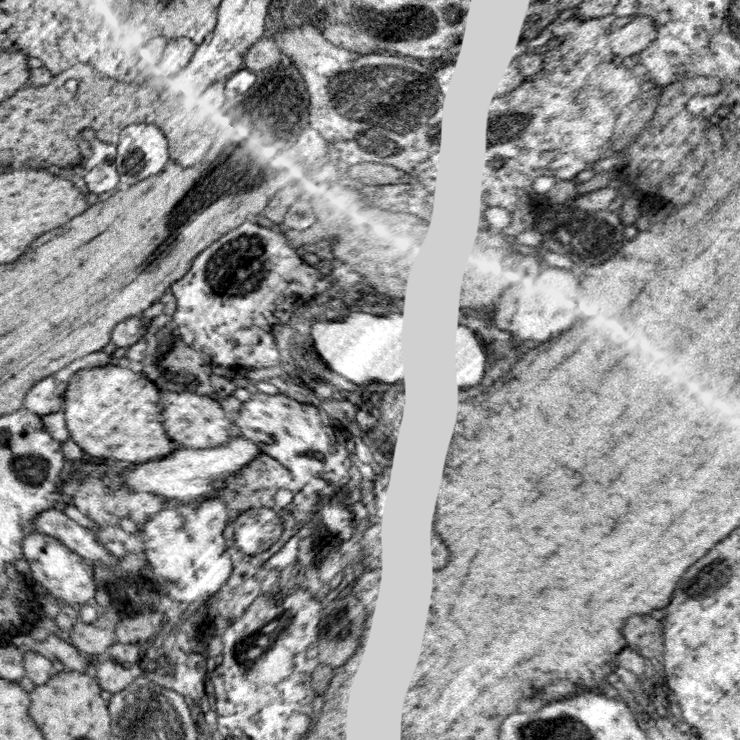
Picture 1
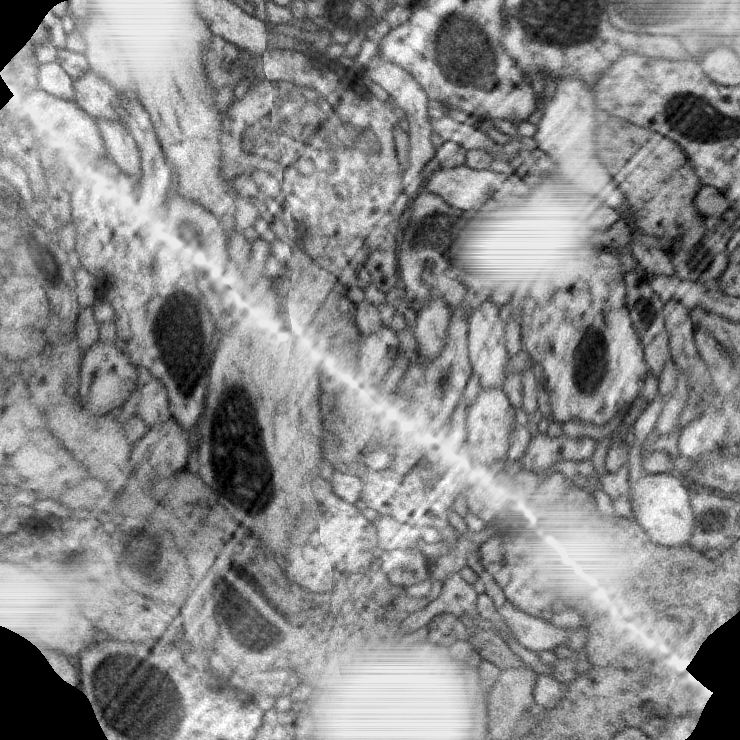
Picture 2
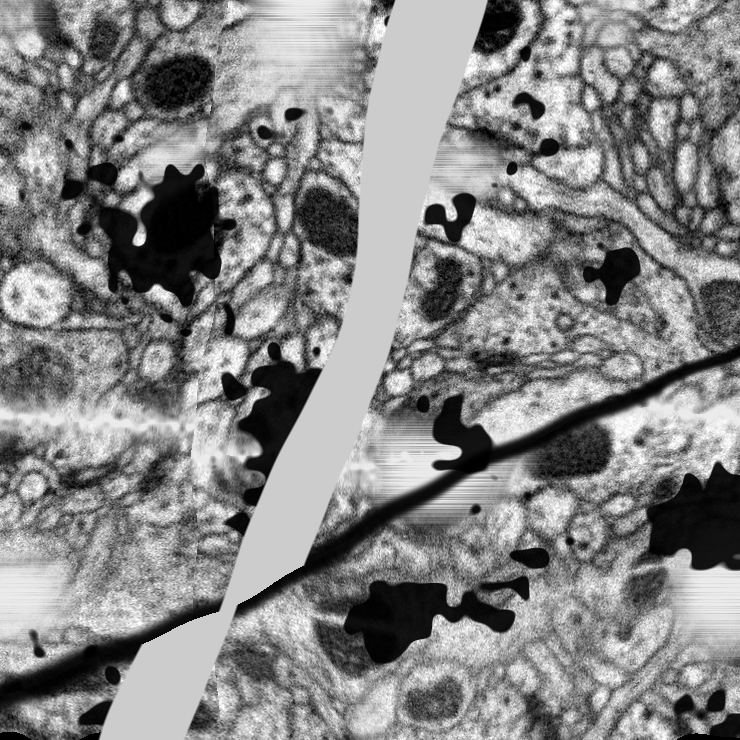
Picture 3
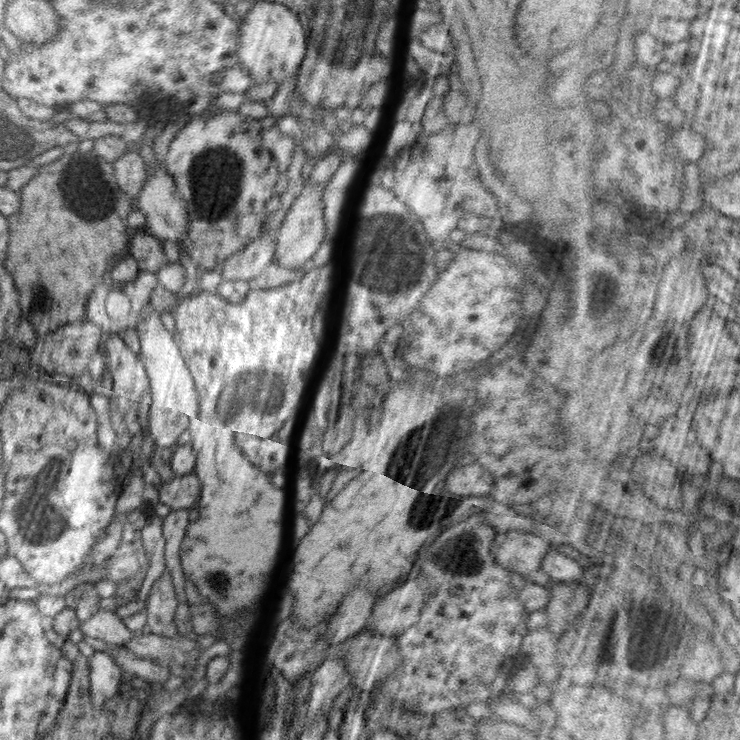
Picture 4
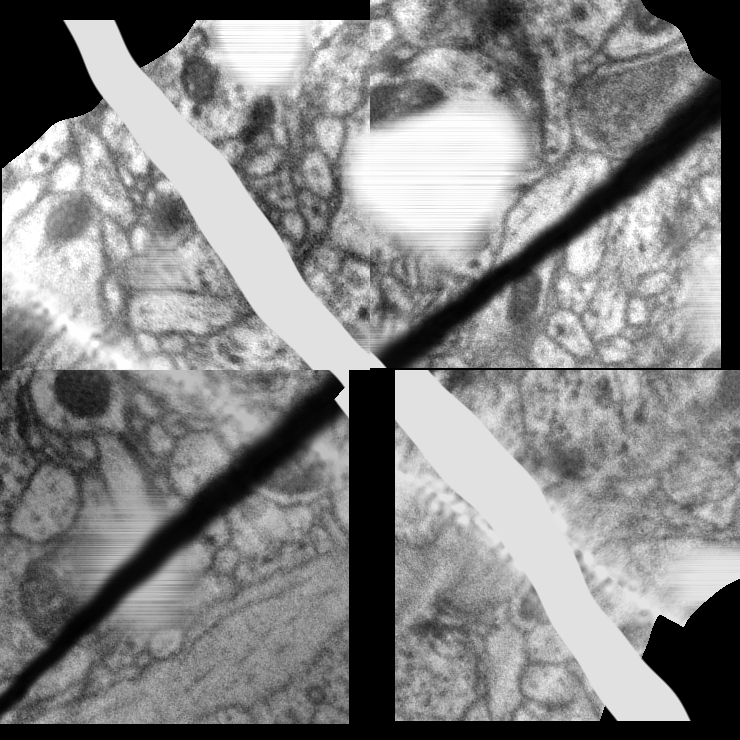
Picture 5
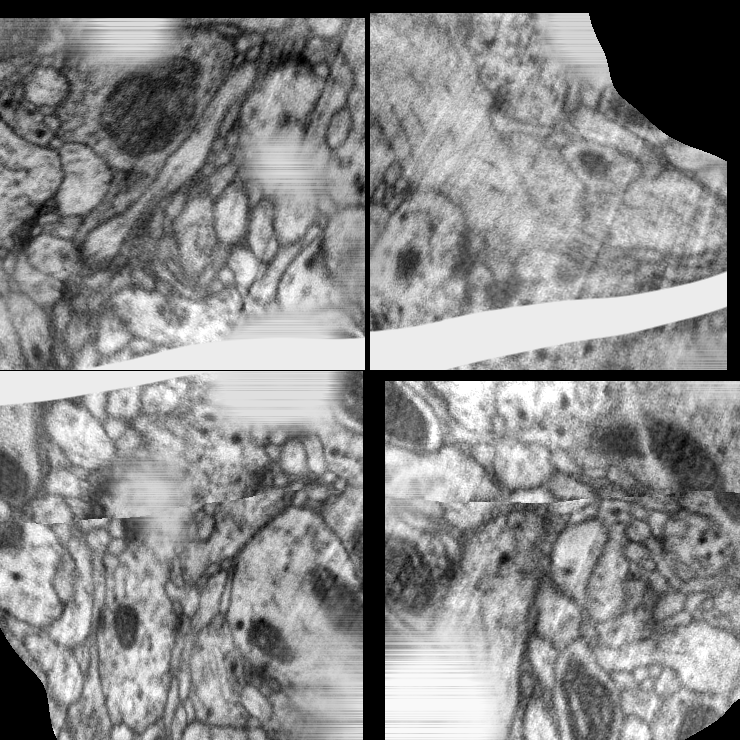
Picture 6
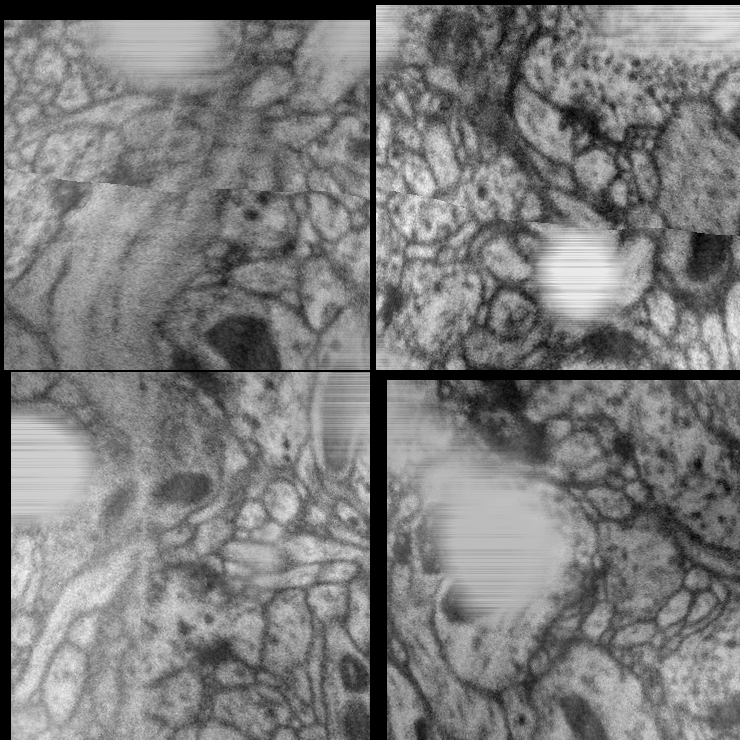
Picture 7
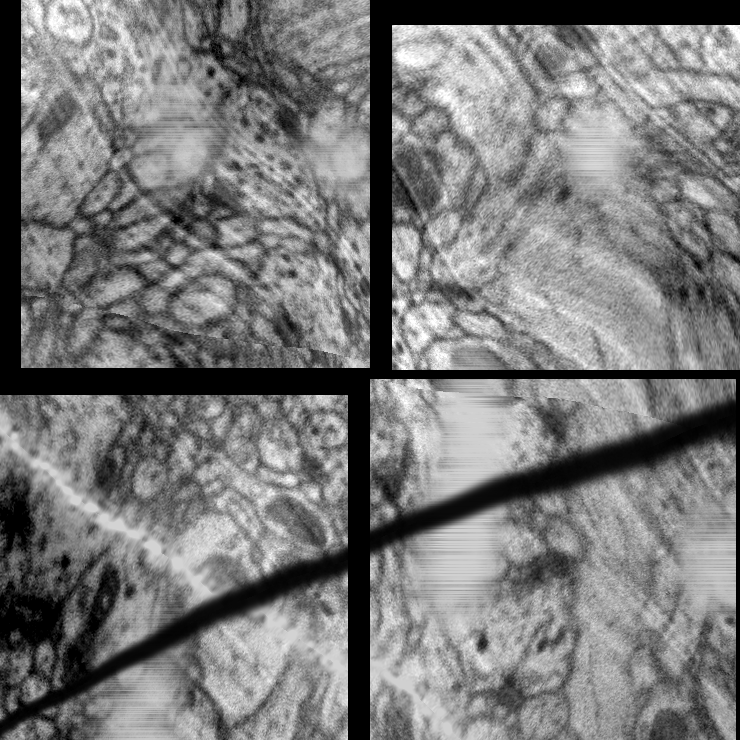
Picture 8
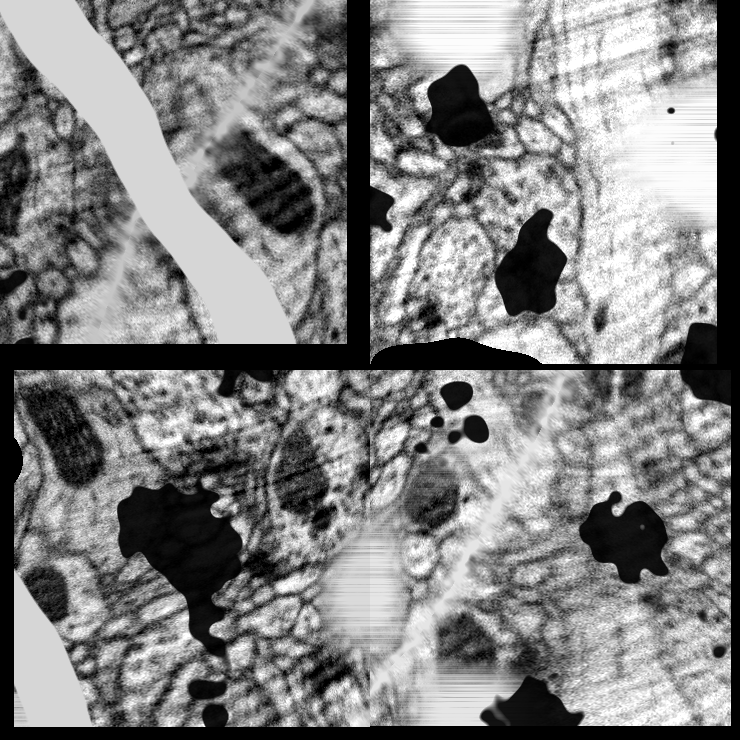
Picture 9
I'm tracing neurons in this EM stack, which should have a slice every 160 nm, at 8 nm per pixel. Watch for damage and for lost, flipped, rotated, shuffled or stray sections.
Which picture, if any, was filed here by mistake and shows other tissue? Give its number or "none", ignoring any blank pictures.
1

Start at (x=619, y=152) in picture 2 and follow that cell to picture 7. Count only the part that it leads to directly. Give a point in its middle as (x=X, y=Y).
(x=715, y=188)

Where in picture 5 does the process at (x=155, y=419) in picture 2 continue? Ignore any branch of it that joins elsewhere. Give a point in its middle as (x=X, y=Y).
(x=606, y=316)

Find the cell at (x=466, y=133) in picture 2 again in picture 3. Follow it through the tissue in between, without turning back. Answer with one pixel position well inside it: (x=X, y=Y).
(x=739, y=308)

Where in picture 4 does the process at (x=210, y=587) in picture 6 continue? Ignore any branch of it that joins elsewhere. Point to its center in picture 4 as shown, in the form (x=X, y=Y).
(x=180, y=494)

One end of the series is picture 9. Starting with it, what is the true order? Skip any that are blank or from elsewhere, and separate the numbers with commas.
9, 8, 7, 6, 5, 4, 3, 2

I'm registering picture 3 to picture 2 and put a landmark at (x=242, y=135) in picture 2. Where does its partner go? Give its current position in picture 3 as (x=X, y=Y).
(x=667, y=334)

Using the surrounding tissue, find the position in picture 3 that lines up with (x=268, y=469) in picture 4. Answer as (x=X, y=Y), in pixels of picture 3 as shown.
(x=484, y=273)

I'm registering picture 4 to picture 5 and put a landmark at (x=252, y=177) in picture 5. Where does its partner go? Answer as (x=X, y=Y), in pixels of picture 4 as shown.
(x=142, y=462)

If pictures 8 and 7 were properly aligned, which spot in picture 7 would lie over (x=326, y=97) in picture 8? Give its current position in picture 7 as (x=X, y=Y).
(x=422, y=95)

